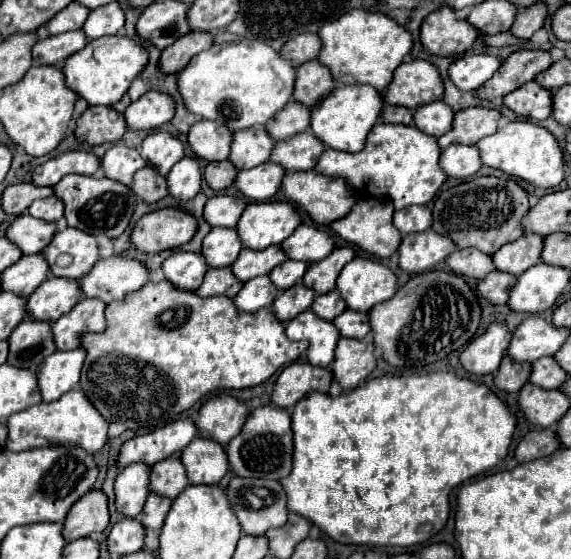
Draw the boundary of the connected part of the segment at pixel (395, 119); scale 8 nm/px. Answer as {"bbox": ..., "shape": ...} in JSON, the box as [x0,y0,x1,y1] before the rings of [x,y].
{"bbox":[381,106,413,126],"shape":[[[383,106],[381,112],[381,122],[389,122],[389,124],[405,124],[411,126],[413,124],[413,112],[407,108],[399,108],[399,106]]]}

